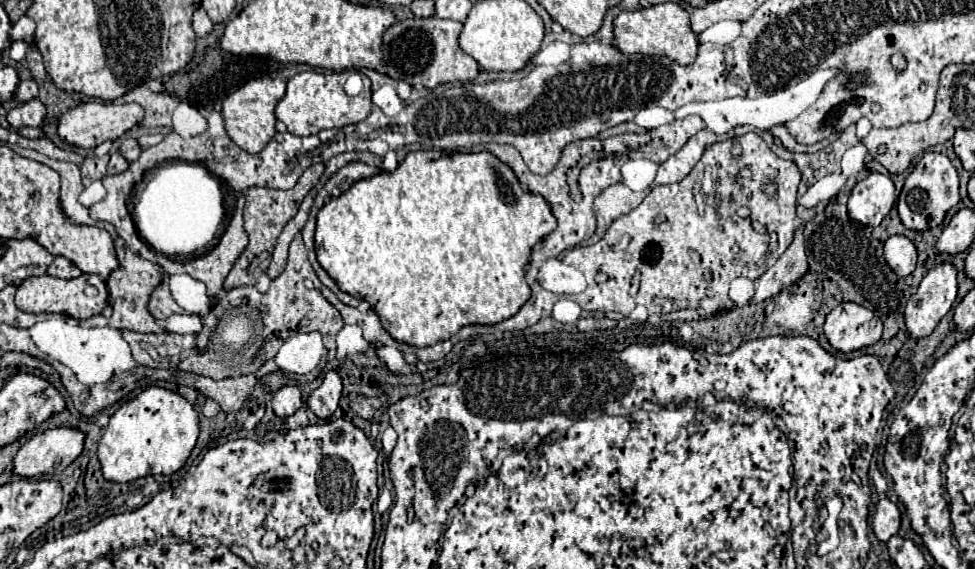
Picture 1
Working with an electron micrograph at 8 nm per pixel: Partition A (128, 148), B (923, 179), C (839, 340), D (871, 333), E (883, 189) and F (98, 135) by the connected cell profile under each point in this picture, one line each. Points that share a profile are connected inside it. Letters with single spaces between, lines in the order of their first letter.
A
B
C D
E
F

